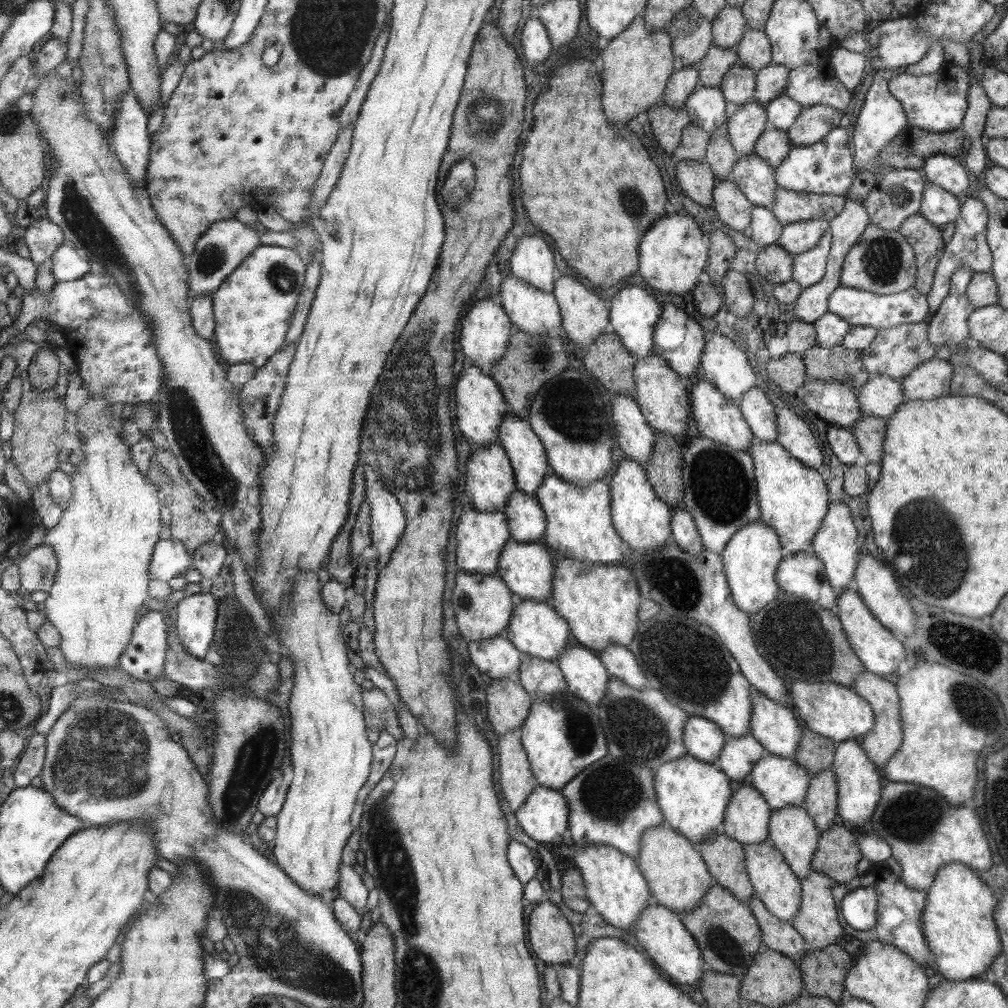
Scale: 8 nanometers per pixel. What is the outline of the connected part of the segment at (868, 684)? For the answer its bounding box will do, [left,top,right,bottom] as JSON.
[850,669,903,769]

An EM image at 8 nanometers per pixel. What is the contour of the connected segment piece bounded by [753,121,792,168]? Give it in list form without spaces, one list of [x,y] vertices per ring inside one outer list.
[[[769,121],[763,129],[762,136],[755,141],[754,156],[763,159],[771,167],[778,167],[790,152],[791,142],[786,131],[779,130]]]

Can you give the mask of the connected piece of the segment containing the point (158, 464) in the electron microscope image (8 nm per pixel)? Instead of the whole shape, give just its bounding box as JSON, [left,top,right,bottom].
[144,446,217,555]

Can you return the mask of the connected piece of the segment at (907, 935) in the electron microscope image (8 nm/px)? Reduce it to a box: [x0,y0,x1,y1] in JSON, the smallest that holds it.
[833,864,933,969]

